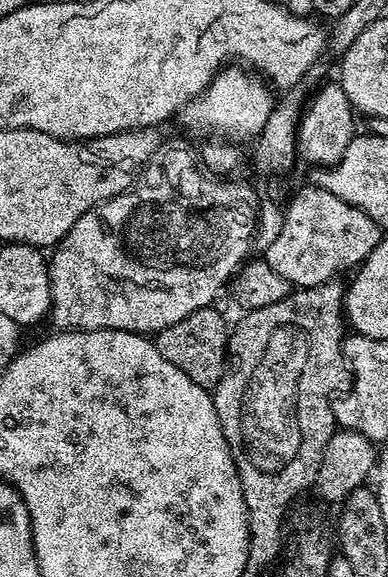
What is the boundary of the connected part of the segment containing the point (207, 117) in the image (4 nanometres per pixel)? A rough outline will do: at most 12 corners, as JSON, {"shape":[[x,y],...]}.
{"shape":[[229,64],[179,111],[197,134],[242,144],[267,124],[274,91]]}

